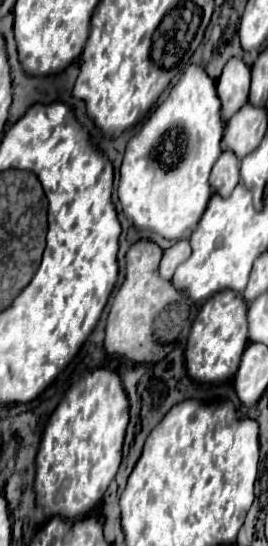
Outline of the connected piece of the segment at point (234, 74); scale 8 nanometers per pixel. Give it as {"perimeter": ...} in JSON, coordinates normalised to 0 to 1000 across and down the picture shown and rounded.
{"perimeter":[[[866,104],[836,123],[806,159],[813,159],[813,178],[828,185],[828,222],[851,225],[858,214],[925,189],[933,126],[910,119],[903,108]]]}

